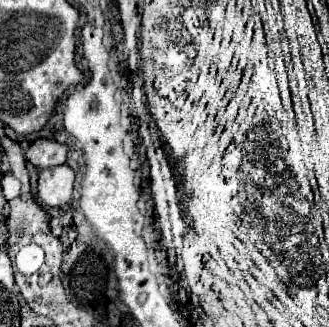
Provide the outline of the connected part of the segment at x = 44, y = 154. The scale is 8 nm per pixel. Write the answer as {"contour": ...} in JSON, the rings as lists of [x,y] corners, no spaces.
{"contour":[[[36,139],[26,151],[26,159],[38,169],[48,169],[66,163],[66,147],[54,139]]]}

